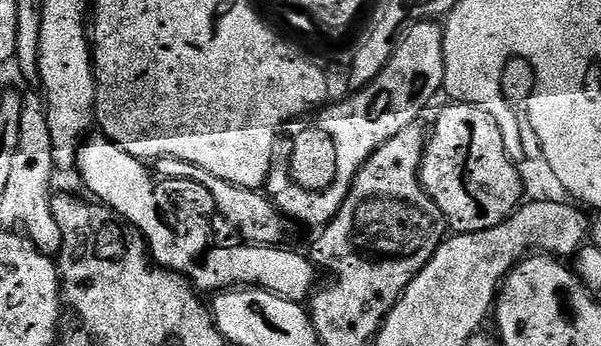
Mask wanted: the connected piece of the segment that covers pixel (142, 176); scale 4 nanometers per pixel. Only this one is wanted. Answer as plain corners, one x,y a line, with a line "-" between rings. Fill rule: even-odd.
95,134
84,139
78,146
75,170
76,173
79,172
79,176
88,192
101,201
98,203
101,203
106,209
115,211
121,218
140,231
145,238
150,258
153,259
155,264
158,264
161,258
165,258
165,254
173,254
173,242
177,242
177,238
173,238
173,234
169,234
169,230
189,230
189,218
184,212
177,212
174,218
162,218
159,212
157,190
153,180
154,175
151,170
149,172
146,166
148,165
142,159
132,157
125,149
119,148
105,135

